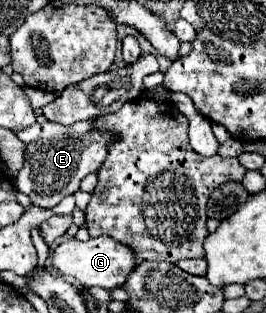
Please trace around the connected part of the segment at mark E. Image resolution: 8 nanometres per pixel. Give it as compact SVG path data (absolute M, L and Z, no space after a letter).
M46 121L42 125L42 135L26 145L24 167L16 177L16 189L26 193L34 205L50 209L58 205L66 195L78 191L80 181L96 173L108 155L108 141L114 137L108 133L96 133L92 121L80 121L76 125L54 125Z

